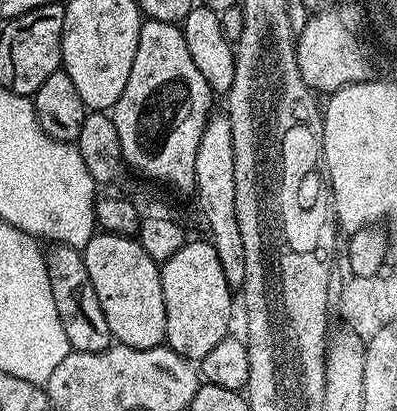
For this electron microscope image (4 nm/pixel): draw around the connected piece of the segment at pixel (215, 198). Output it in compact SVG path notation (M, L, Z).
M214 112L206 123L205 133L202 134L197 151L195 183L195 195L199 197L199 207L207 218L208 229L211 230L210 242L215 244L217 257L221 257L221 269L225 269L225 281L232 292L242 292L245 285L245 245L241 245L241 225L238 224L237 215L232 125L224 112Z

